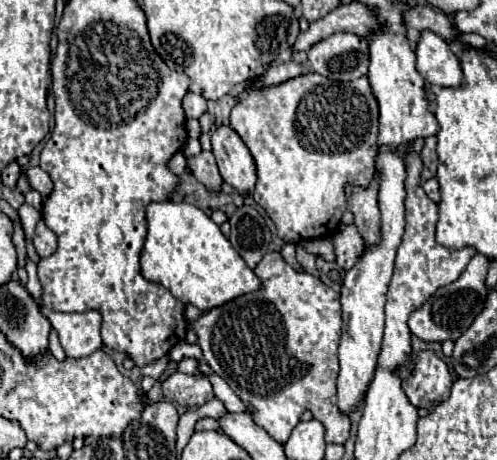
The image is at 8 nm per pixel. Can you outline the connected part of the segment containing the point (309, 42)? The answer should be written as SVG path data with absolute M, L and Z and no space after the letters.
M351 2L347 6L335 8L333 12L329 12L329 16L315 20L313 24L309 24L309 28L305 32L299 32L291 52L309 50L313 44L325 40L327 36L331 36L335 32L353 32L353 34L365 36L371 28L377 28L373 14L363 4Z

